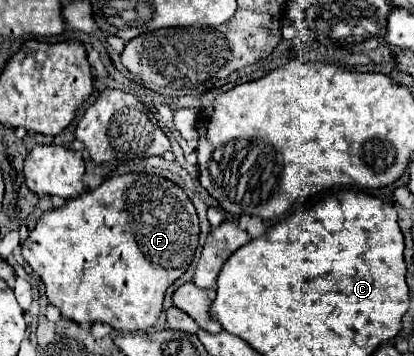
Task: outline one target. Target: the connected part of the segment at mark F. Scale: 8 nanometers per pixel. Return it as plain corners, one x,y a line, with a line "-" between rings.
117,174
117,176
109,176
99,188
87,190
87,192
83,192
83,196
67,200
63,208
47,210
39,218
35,230
29,234
29,240
25,240
21,252
23,252
25,262
33,268
33,272
45,284
45,294
47,294
49,304
57,306
65,318
69,318
69,320
73,320
77,324
105,322
111,328
115,328
117,332
145,332
151,326
155,326
155,322
157,322
157,318
161,314
165,290
189,268
189,264
193,260
193,254
197,250
197,240
199,240
199,218
197,218
195,206
191,204
191,200
189,200
189,196
185,194
183,188
179,188
179,196
175,196
175,194
171,194
171,198
167,196
165,204
151,204
149,202
149,174

